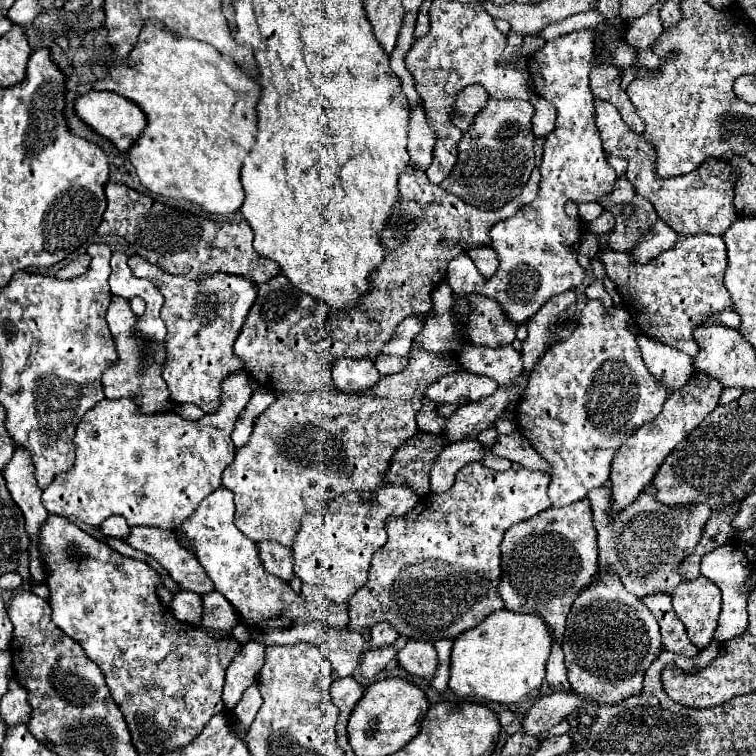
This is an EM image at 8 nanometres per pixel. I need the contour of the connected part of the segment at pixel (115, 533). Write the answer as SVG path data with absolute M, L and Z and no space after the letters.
M111 516L111 518L107 518L105 522L101 522L101 532L105 534L105 536L111 536L111 538L117 538L117 540L121 540L121 542L127 542L127 538L129 538L129 526L127 526L127 522L123 522L123 518L119 518L119 516Z

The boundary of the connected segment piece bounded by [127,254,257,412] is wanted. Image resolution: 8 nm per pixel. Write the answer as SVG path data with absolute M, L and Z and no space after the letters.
M137 254L129 256L127 264L135 276L149 278L165 298L161 318L167 324L165 342L169 362L163 370L163 378L169 386L171 400L197 404L203 412L215 410L215 406L219 406L219 382L231 374L231 370L241 368L239 358L231 354L231 344L243 326L247 310L255 302L257 284L245 276L219 272L189 280L185 276L167 274Z

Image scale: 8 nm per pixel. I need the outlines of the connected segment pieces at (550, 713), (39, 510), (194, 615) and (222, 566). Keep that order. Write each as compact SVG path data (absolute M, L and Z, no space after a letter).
M555 690L549 696L543 696L539 702L535 702L531 712L523 718L521 728L525 734L539 736L539 734L551 730L551 726L561 722L573 710L585 712L589 704L591 702L579 698L577 694L565 694L565 692Z
M21 444L13 446L13 456L5 464L3 476L5 476L11 498L17 502L17 506L25 514L27 532L31 534L31 564L29 564L31 580L43 582L45 570L43 570L43 564L37 552L37 532L43 520L47 518L47 510L41 502L43 490L37 486L37 480L35 480L35 466L31 462L29 452Z
M181 590L179 594L173 596L171 600L171 610L175 614L175 618L179 620L187 620L193 626L199 626L201 622L201 614L203 614L203 598L195 592L189 590Z
M219 486L215 494L205 498L199 506L201 508L195 512L195 516L191 516L187 522L183 522L183 526L179 526L179 530L175 530L177 538L179 542L191 540L195 544L195 556L199 556L199 562L215 582L215 590L233 604L247 626L257 626L259 622L264 622L268 628L291 628L293 624L305 624L311 620L327 622L335 628L345 628L349 624L347 604L333 604L323 598L315 586L307 584L301 586L301 594L297 596L287 582L265 572L257 544L233 526L235 506L231 490Z

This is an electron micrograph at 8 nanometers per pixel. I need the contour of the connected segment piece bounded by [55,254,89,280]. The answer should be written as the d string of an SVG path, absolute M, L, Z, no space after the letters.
M83 254L83 256L79 256L77 260L73 260L71 264L67 264L67 266L63 266L55 276L57 278L75 278L75 276L81 276L81 274L85 274L87 272L87 268L89 268L89 256L87 254Z

